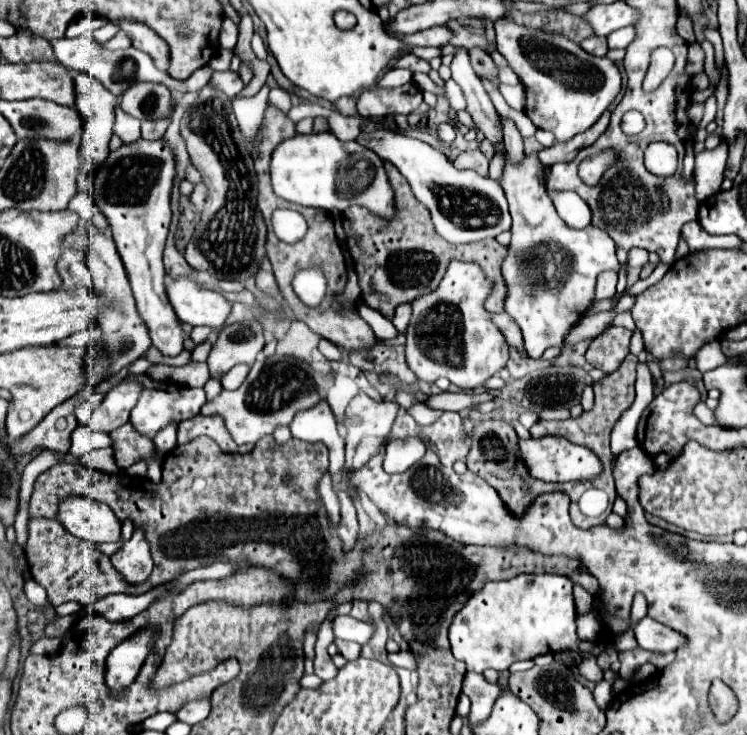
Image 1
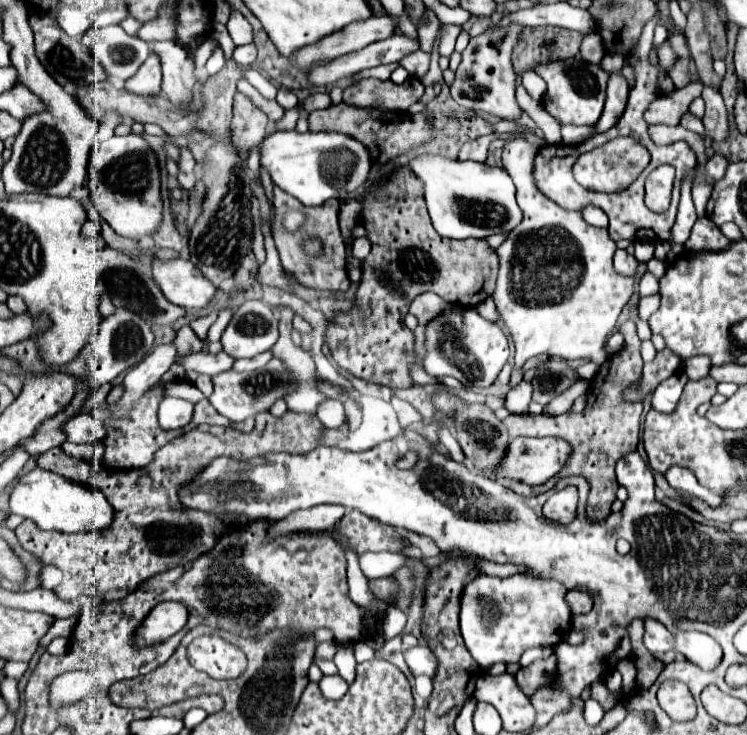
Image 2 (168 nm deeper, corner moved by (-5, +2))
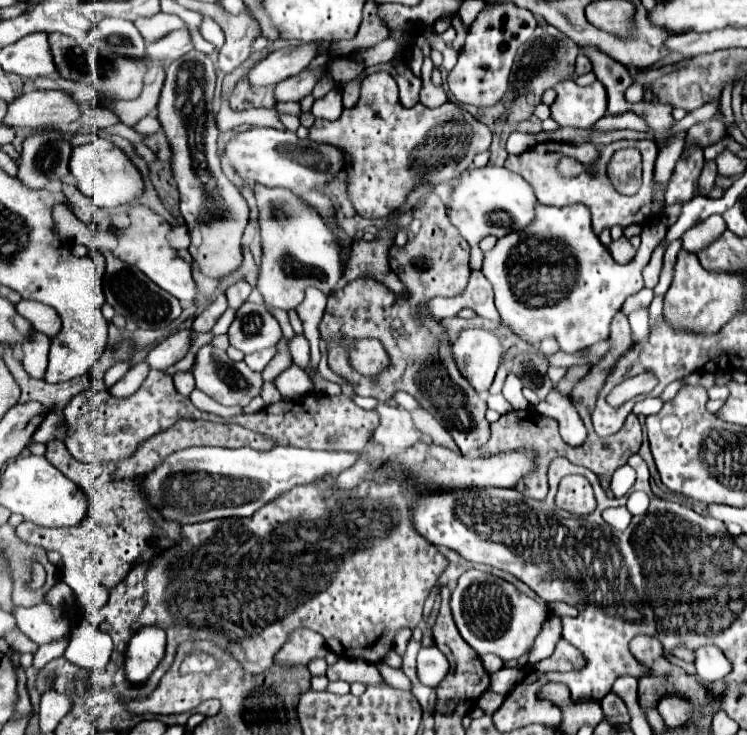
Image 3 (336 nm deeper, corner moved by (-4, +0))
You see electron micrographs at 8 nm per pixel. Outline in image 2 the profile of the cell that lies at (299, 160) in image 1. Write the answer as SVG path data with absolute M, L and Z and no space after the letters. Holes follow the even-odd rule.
M274 132L260 148L260 164L272 176L272 182L298 198L304 206L320 206L328 198L342 200L348 192L360 188L372 168L368 148L358 140L338 132Z

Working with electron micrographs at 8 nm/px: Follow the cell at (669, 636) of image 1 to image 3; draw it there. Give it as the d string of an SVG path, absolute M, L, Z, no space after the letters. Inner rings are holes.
M701 646L695 650L695 668L697 676L707 682L715 682L725 678L731 672L731 662L725 658L725 654L717 646Z

